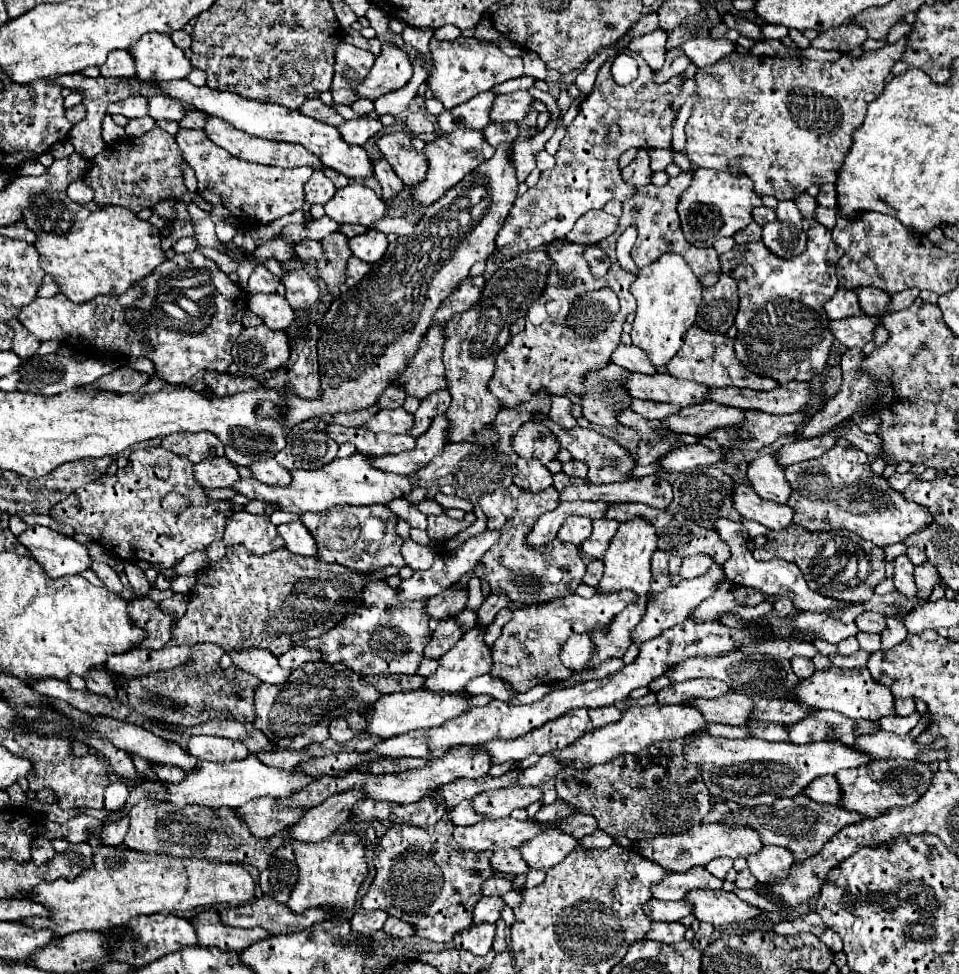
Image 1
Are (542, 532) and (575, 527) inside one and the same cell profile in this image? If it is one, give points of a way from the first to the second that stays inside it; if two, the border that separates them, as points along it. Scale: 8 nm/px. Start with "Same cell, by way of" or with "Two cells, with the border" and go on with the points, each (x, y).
Two cells, with the border (557, 539), (558, 530), (562, 527), (562, 524), (567, 519), (569, 519), (570, 516), (583, 516), (587, 517), (587, 519), (592, 519), (593, 521)

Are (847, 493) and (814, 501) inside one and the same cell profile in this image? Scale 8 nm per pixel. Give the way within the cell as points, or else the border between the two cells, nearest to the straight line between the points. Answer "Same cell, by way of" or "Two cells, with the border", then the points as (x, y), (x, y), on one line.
Same cell, by way of (829, 490)

